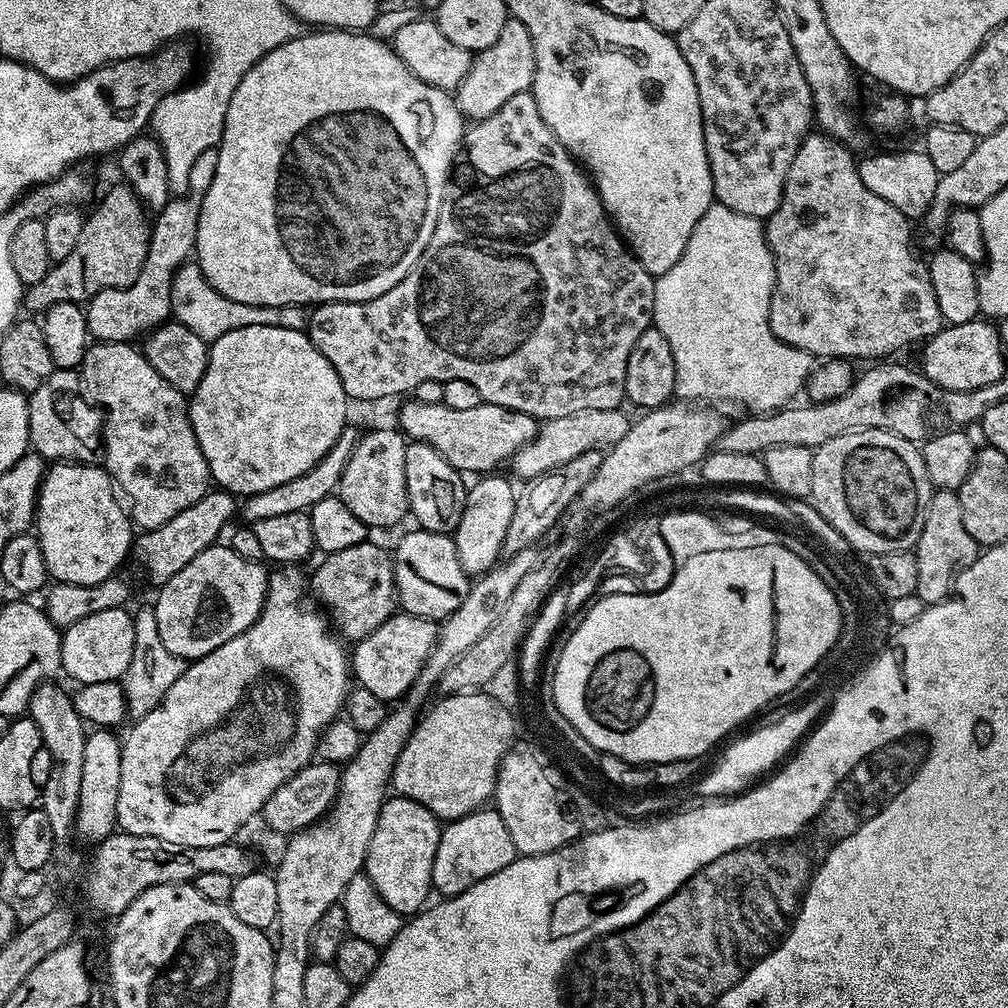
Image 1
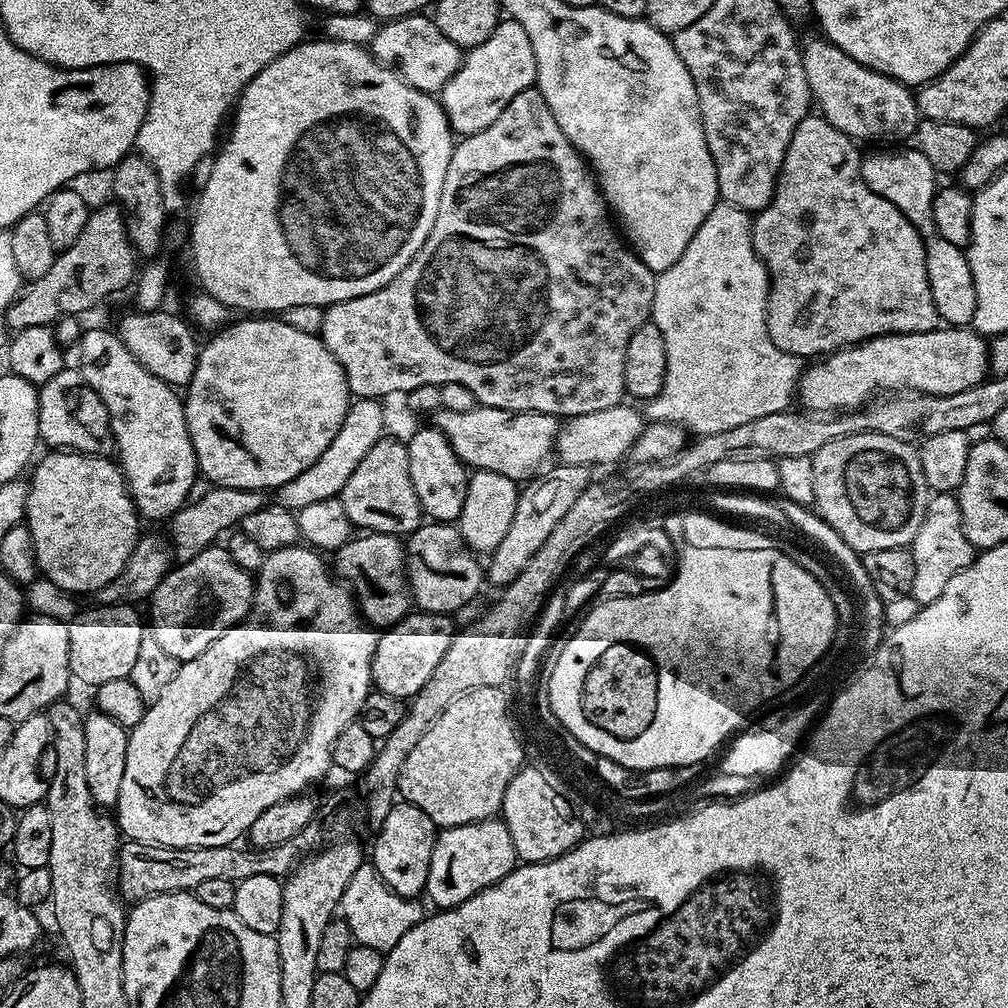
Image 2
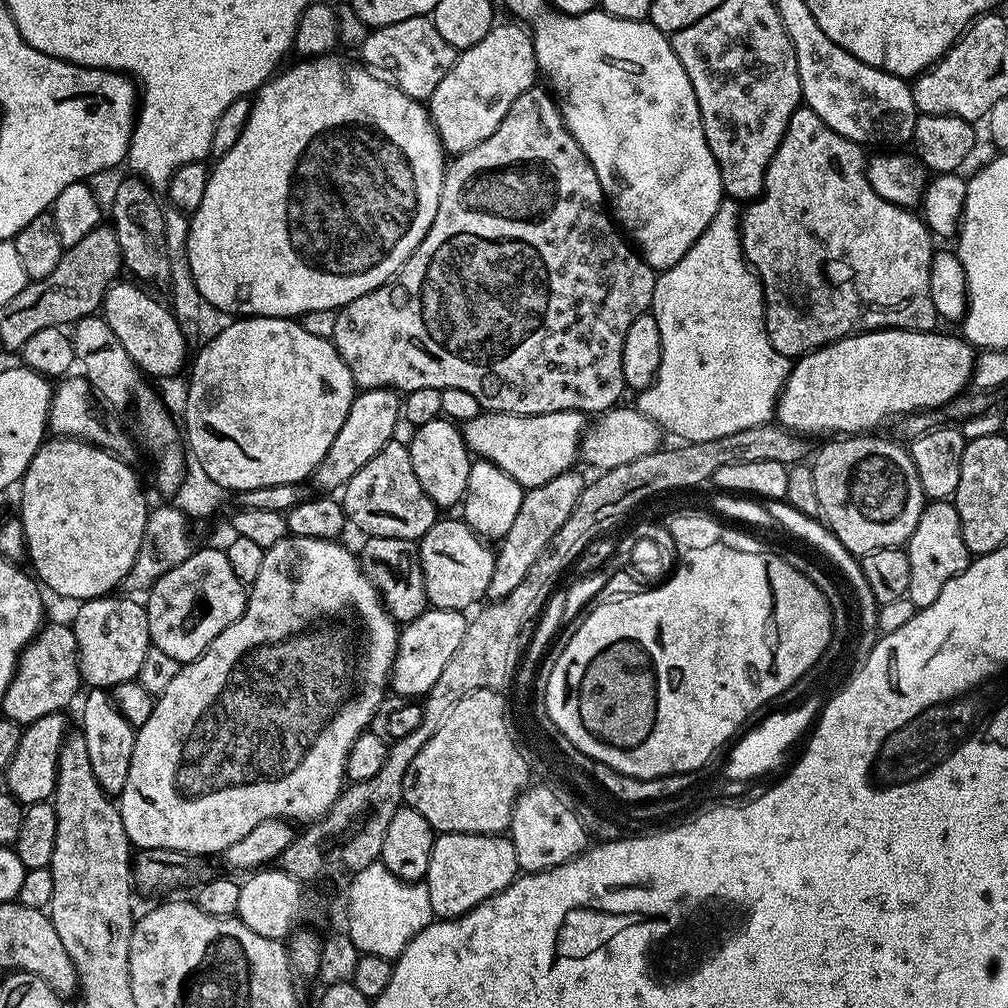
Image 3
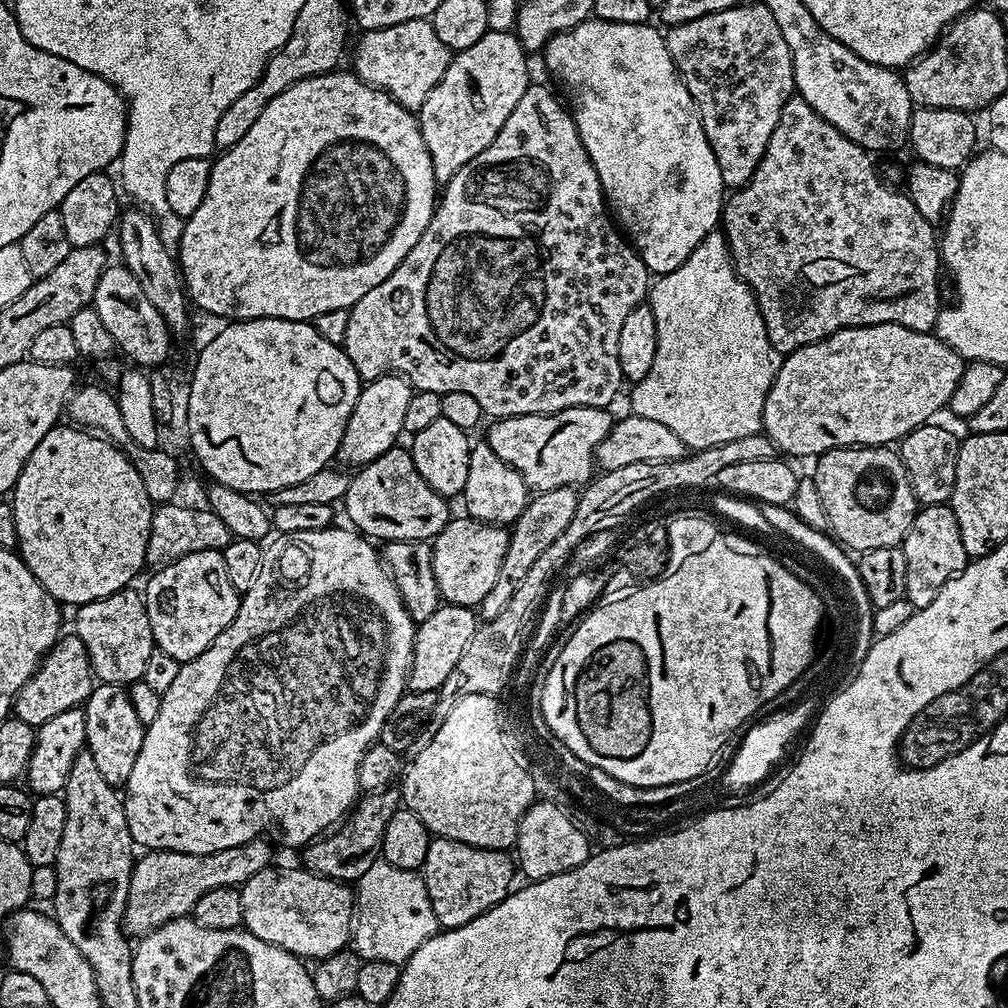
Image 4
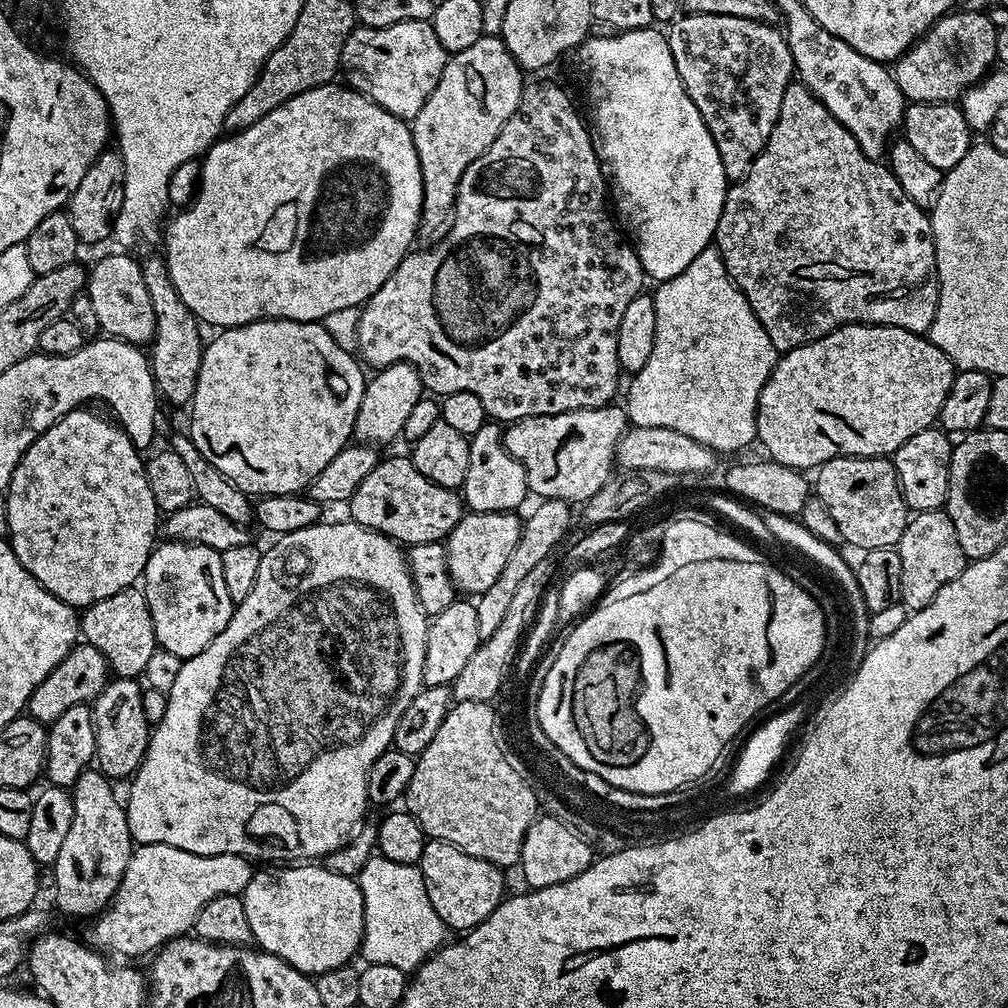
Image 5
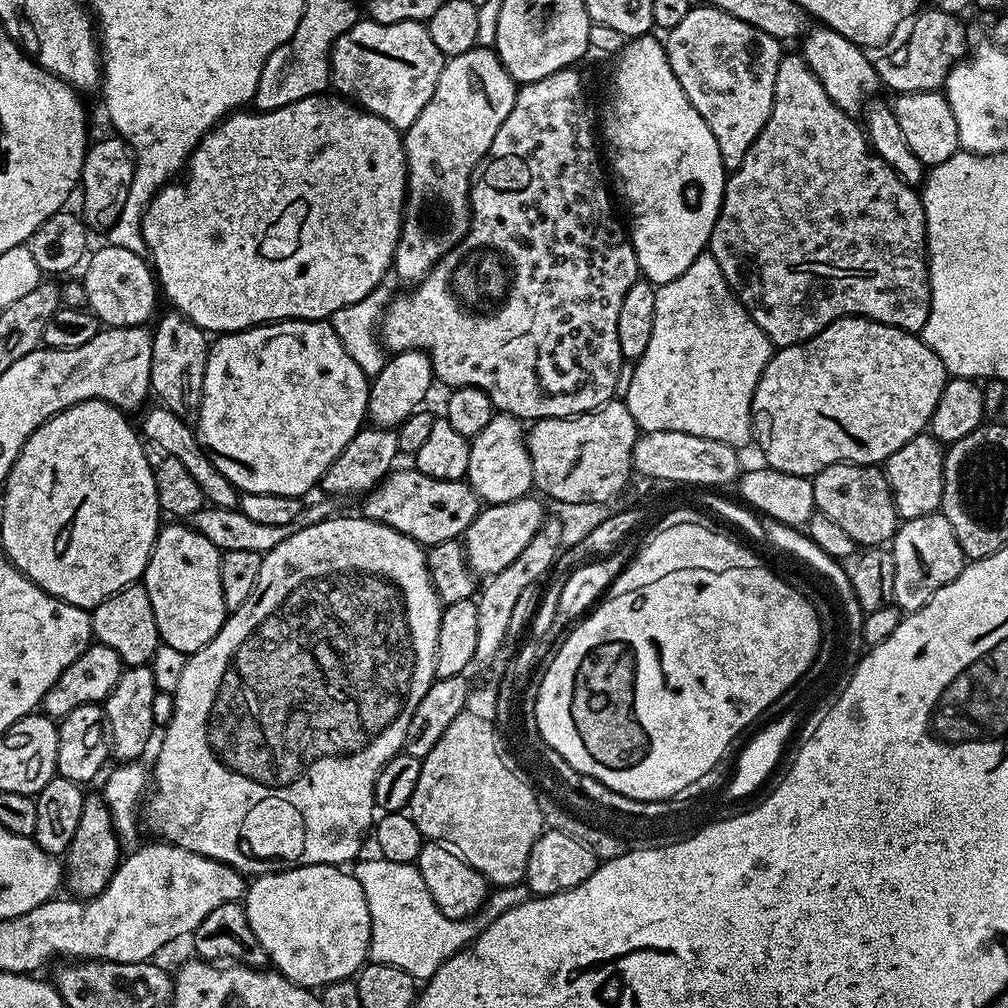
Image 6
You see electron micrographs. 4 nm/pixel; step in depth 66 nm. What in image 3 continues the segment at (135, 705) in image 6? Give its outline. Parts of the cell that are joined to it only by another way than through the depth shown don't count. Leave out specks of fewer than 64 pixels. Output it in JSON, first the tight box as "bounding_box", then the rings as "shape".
{"bounding_box":[80,688,136,797],"shape":[[[88,688],[88,697],[84,700],[84,709],[80,712],[82,731],[86,738],[86,750],[90,754],[90,767],[94,769],[94,778],[98,778],[98,786],[107,792],[109,796],[119,797],[120,791],[126,786],[126,774],[130,774],[130,758],[134,754],[134,742],[136,741],[136,729],[118,710],[116,701],[102,688]]]}

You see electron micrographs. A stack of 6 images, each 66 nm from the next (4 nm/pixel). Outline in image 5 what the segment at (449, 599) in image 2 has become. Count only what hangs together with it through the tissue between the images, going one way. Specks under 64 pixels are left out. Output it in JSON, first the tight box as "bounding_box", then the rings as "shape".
{"bounding_box":[446,511,521,594],"shape":[[[469,511],[454,526],[454,530],[446,538],[448,550],[448,572],[452,575],[452,583],[464,594],[479,594],[490,590],[494,582],[498,582],[498,574],[502,574],[502,566],[510,562],[510,554],[514,554],[514,546],[520,541],[521,517],[515,511],[510,512],[474,512]]]}

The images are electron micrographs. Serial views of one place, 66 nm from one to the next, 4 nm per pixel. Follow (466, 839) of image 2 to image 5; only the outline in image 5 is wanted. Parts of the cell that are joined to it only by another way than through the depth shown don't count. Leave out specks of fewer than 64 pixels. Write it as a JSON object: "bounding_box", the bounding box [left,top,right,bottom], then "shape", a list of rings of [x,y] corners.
{"bounding_box":[418,839,505,934],"shape":[[[429,839],[422,850],[418,867],[426,882],[430,906],[434,906],[434,914],[442,918],[445,929],[457,928],[457,933],[463,934],[469,928],[477,928],[505,899],[505,873],[500,867],[482,858],[474,858],[453,844]]]}

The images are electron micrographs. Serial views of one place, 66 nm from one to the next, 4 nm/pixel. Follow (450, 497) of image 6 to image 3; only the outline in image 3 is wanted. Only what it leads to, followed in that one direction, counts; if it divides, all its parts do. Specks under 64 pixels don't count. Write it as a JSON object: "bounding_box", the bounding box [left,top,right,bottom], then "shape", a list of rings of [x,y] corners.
{"bounding_box":[342,438,438,542],"shape":[[[393,438],[342,489],[344,514],[349,525],[361,528],[365,537],[406,538],[419,542],[438,519],[436,503],[418,486],[407,443]]]}

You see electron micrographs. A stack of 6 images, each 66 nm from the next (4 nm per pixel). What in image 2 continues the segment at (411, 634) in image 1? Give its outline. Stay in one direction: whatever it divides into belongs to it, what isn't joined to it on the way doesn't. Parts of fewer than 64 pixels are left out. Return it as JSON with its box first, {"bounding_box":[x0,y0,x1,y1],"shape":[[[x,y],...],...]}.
{"bounding_box":[372,611,457,702],"shape":[[[413,611],[392,628],[381,631],[376,645],[376,657],[372,660],[372,683],[375,691],[390,694],[394,698],[408,702],[426,686],[430,674],[434,674],[438,662],[450,650],[457,625],[452,625],[453,617],[442,612]]]}

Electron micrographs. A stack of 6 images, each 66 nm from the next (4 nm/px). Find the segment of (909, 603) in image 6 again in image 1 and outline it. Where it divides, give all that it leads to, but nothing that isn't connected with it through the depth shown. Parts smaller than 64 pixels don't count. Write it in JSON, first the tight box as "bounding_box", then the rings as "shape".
{"bounding_box":[914,491,982,606],"shape":[[[933,491],[930,506],[926,510],[926,522],[914,549],[918,562],[918,586],[916,596],[925,606],[941,604],[953,595],[959,576],[980,557],[982,545],[970,538],[962,523],[962,502],[955,492]]]}

